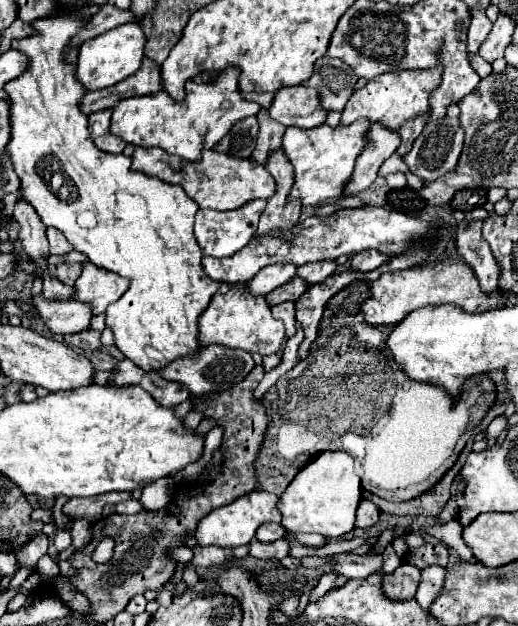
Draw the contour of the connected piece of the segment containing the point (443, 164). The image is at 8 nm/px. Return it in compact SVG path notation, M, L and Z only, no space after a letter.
M442 117L438 121L430 121L424 131L420 133L420 137L414 141L412 151L404 157L404 163L410 167L410 171L424 179L424 181L434 181L450 171L456 169L458 165L458 157L462 153L464 147L464 129L460 125L458 117Z

